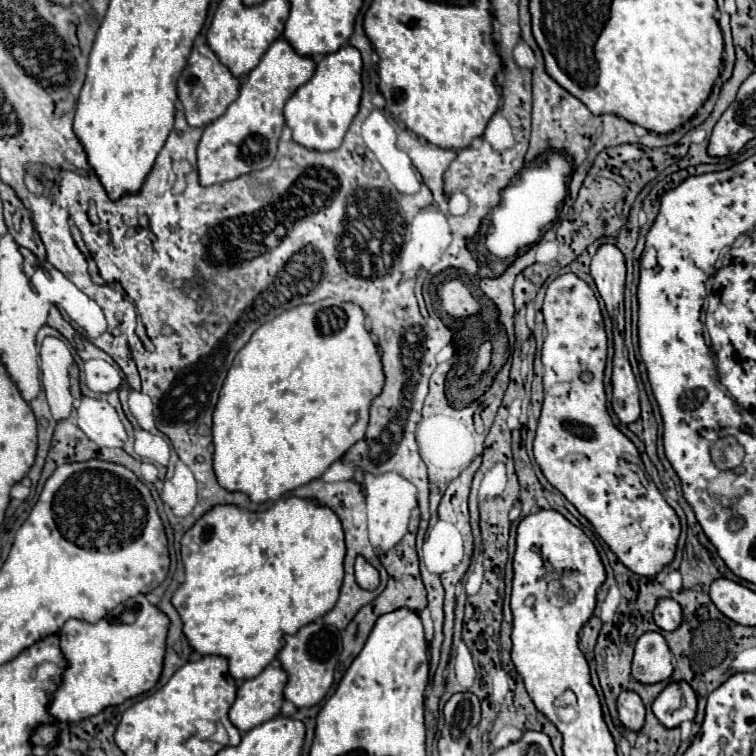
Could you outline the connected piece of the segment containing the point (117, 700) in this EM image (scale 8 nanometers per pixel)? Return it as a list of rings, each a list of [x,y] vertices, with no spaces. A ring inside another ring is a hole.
[[[144,594],[130,598],[96,624],[68,620],[58,632],[66,668],[62,672],[60,686],[48,704],[48,712],[58,722],[78,722],[108,706],[122,704],[128,698],[152,690],[162,672],[168,624],[166,614],[150,604]],[[124,616],[134,616],[134,620],[126,622]]]

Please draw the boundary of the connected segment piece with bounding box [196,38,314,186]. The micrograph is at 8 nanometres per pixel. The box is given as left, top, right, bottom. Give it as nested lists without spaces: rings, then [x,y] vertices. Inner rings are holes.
[[[276,40],[260,64],[242,80],[238,98],[228,106],[226,114],[204,128],[198,142],[198,180],[200,186],[214,186],[236,180],[254,170],[264,170],[274,162],[276,144],[284,128],[284,104],[286,100],[308,82],[314,74],[312,58],[304,58],[284,42]]]

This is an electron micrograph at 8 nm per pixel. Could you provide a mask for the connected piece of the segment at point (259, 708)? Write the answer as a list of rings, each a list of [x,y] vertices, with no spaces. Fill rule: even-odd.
[[[270,664],[258,676],[244,680],[236,692],[236,702],[230,708],[230,722],[244,734],[278,716],[286,682],[288,674],[276,664]]]

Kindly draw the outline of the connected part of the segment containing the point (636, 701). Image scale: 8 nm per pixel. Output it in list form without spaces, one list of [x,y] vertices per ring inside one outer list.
[[[624,690],[618,696],[618,714],[620,714],[622,724],[628,730],[638,732],[644,724],[644,704],[642,704],[640,696],[632,690]]]

